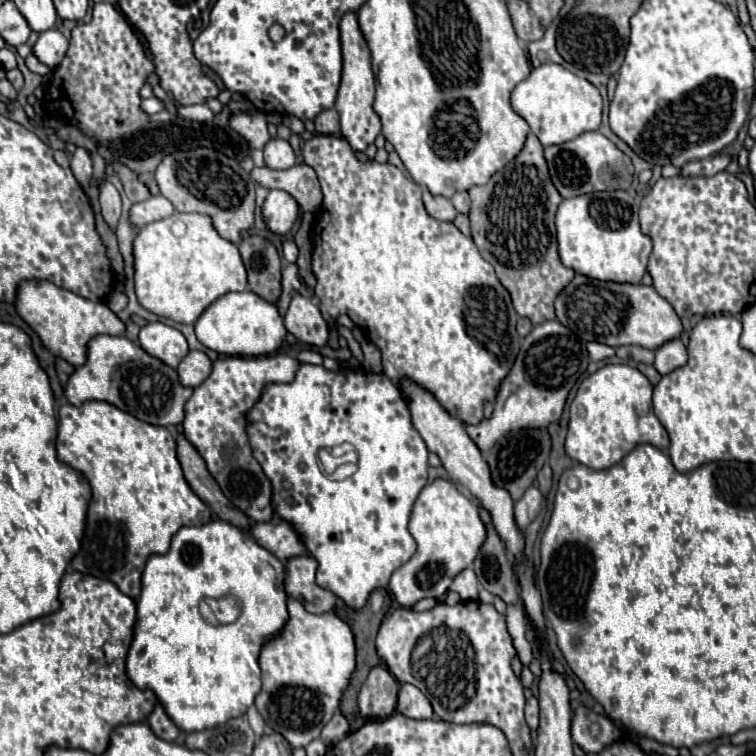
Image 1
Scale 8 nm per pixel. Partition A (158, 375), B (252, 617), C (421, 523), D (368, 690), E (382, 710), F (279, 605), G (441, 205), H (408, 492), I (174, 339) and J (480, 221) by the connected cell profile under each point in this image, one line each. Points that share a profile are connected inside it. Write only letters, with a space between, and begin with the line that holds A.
A
B F
C
D E
G
H
I
J

